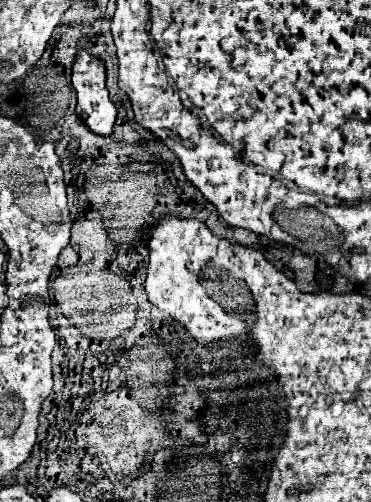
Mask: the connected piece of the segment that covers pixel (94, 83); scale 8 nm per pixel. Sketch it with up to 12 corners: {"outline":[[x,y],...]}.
{"outline":[[80,51],[72,65],[80,121],[112,135],[116,107],[104,61]]}

